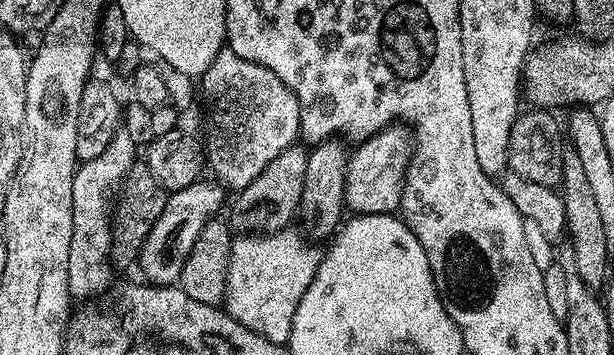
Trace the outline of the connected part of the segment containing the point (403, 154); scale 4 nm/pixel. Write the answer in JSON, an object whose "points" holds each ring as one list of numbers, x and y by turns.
{"points":[[392,124,350,151,343,200,352,215,395,214,400,209,403,181,413,153,413,135,406,125]]}

